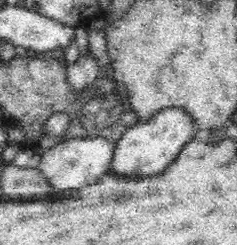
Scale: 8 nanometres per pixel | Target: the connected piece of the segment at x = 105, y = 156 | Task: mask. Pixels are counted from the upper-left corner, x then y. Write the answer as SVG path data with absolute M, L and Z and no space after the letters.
M104 136L94 138L70 138L46 147L41 155L39 168L48 176L50 183L63 191L78 191L95 184L104 174L112 174L117 142Z

